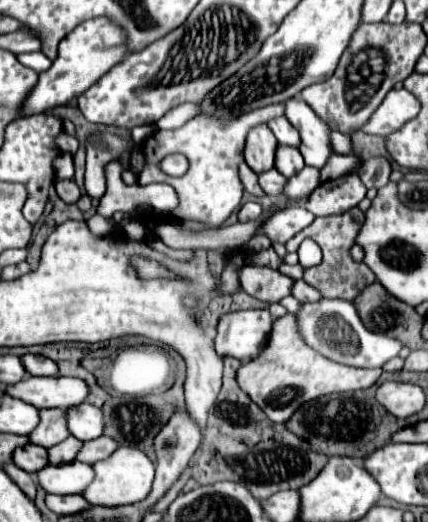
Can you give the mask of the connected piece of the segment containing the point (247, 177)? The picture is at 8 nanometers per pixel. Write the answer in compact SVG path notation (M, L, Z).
M242 164L242 166L240 166L240 178L242 178L244 188L246 188L246 190L248 190L252 196L256 196L256 198L262 198L262 196L264 196L262 188L258 186L256 172L254 172L254 170L250 170L246 164Z

